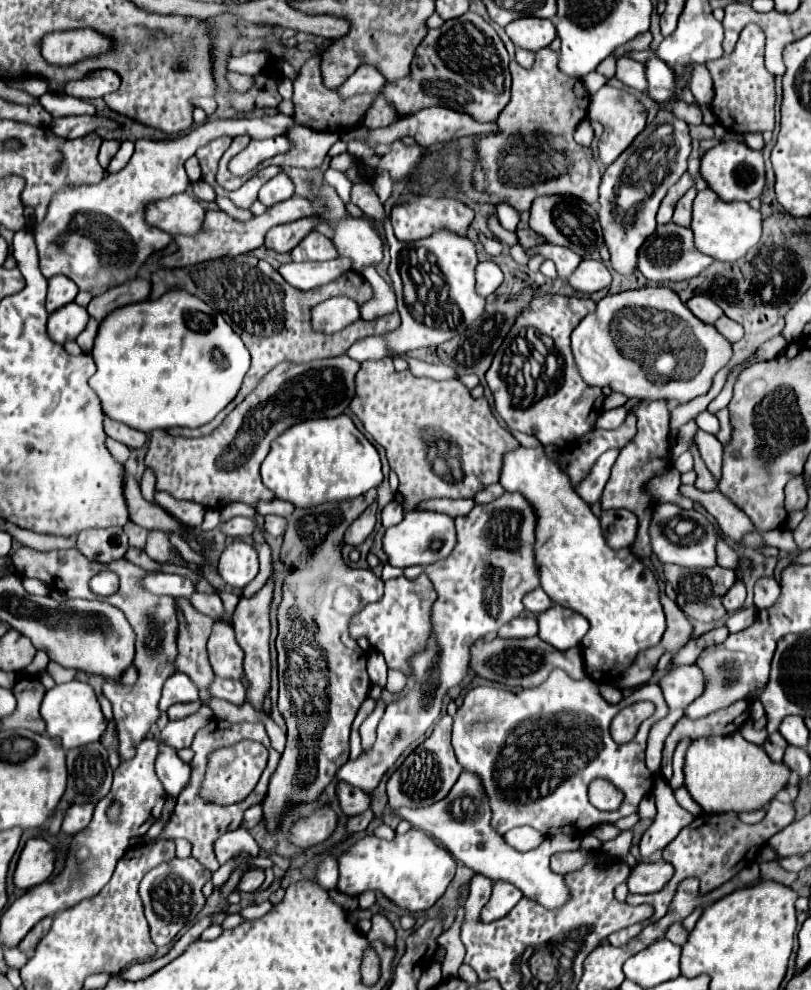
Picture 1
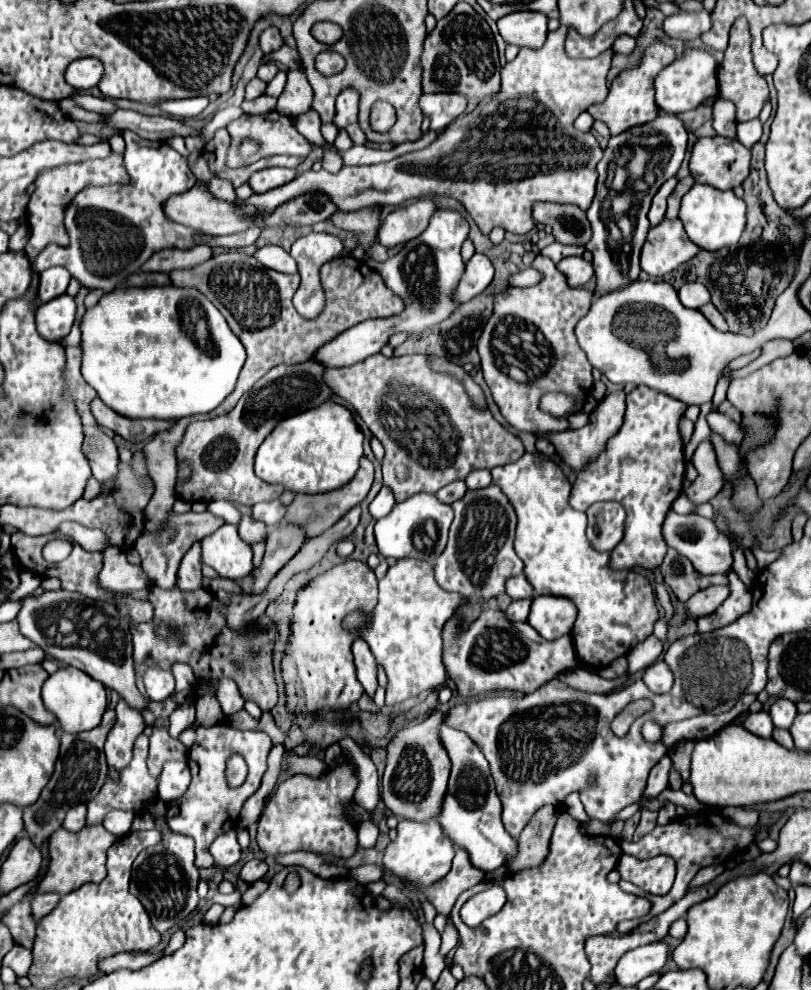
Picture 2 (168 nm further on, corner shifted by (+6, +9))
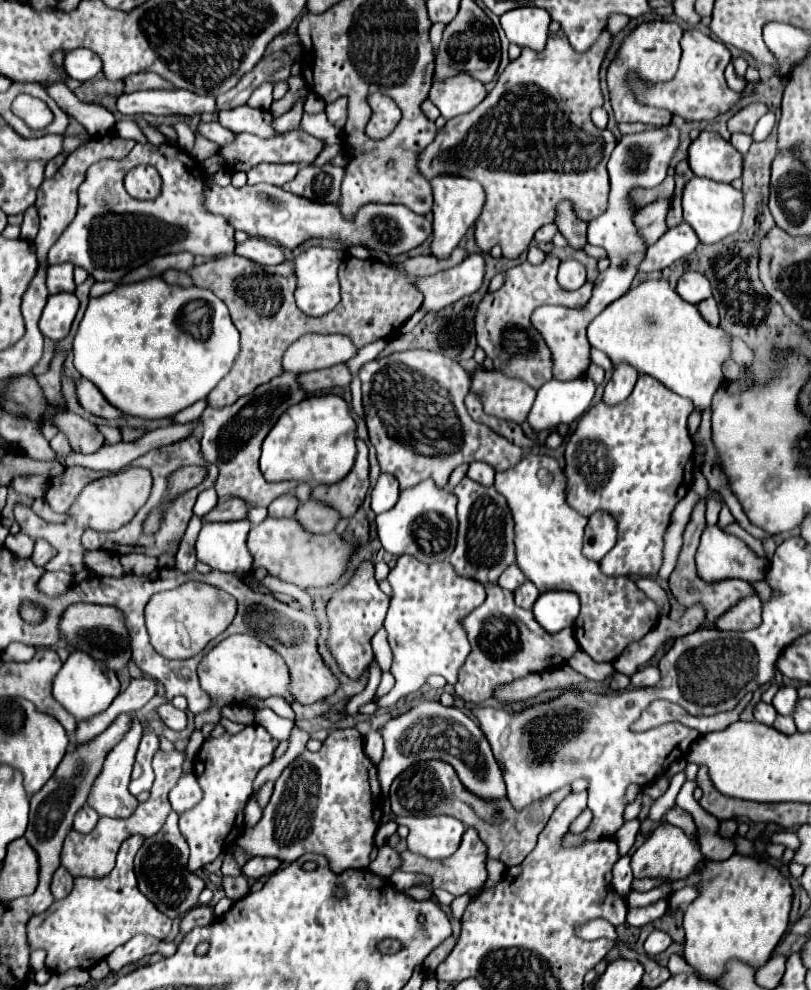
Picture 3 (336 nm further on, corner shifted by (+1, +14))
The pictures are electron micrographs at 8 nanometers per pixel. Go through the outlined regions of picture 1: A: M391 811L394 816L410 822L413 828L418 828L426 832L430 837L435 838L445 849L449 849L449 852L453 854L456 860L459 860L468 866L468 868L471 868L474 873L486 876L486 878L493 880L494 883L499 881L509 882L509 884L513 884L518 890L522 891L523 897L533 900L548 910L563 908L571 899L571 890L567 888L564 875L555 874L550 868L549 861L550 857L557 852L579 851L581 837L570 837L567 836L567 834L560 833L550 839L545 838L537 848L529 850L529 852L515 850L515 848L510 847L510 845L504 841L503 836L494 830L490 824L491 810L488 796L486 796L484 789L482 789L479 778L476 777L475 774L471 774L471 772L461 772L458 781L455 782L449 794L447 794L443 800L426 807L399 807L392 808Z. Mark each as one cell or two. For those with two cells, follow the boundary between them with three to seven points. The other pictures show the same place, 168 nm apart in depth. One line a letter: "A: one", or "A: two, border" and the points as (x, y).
A: one

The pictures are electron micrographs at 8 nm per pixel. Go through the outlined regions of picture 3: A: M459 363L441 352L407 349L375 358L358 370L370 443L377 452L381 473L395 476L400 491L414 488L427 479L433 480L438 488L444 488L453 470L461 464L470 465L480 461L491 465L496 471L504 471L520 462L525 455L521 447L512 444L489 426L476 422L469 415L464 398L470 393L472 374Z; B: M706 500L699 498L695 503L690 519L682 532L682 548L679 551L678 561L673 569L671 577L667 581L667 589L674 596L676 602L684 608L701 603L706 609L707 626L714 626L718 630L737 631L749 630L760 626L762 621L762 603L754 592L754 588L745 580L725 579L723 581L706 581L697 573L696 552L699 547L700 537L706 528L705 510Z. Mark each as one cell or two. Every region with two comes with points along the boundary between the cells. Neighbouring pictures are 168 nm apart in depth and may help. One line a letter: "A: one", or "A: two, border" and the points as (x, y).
A: one
B: two, border (754, 592), (742, 596), (723, 612), (713, 622), (713, 625)

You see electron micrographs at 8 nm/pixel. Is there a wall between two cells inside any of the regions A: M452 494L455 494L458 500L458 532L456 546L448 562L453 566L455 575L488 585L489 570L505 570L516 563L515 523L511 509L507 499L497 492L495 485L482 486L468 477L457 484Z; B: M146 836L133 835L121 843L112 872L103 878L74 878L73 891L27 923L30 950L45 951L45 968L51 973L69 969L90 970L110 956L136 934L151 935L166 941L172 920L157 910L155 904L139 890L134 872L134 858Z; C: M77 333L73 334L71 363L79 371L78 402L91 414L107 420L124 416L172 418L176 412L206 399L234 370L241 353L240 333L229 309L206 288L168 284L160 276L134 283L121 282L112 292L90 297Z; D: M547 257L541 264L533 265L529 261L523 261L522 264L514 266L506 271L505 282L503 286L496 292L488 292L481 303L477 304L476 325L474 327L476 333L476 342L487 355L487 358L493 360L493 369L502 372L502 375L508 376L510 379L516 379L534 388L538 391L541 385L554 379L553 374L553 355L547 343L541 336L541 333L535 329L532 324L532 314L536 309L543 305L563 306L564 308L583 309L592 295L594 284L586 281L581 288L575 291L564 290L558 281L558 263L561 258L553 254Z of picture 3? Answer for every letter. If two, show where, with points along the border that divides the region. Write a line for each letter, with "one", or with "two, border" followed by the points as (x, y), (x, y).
A: one
B: one
C: two, border (80, 377), (88, 379), (125, 415)
D: one

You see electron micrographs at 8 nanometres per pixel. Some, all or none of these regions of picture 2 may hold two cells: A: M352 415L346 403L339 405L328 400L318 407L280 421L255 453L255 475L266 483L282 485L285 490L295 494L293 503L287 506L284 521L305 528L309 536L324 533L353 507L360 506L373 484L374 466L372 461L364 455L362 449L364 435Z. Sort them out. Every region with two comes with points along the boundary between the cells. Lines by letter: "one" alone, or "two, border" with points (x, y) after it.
A: two, border (363, 453), (359, 458), (355, 474), (345, 484), (326, 492), (299, 492), (295, 494)

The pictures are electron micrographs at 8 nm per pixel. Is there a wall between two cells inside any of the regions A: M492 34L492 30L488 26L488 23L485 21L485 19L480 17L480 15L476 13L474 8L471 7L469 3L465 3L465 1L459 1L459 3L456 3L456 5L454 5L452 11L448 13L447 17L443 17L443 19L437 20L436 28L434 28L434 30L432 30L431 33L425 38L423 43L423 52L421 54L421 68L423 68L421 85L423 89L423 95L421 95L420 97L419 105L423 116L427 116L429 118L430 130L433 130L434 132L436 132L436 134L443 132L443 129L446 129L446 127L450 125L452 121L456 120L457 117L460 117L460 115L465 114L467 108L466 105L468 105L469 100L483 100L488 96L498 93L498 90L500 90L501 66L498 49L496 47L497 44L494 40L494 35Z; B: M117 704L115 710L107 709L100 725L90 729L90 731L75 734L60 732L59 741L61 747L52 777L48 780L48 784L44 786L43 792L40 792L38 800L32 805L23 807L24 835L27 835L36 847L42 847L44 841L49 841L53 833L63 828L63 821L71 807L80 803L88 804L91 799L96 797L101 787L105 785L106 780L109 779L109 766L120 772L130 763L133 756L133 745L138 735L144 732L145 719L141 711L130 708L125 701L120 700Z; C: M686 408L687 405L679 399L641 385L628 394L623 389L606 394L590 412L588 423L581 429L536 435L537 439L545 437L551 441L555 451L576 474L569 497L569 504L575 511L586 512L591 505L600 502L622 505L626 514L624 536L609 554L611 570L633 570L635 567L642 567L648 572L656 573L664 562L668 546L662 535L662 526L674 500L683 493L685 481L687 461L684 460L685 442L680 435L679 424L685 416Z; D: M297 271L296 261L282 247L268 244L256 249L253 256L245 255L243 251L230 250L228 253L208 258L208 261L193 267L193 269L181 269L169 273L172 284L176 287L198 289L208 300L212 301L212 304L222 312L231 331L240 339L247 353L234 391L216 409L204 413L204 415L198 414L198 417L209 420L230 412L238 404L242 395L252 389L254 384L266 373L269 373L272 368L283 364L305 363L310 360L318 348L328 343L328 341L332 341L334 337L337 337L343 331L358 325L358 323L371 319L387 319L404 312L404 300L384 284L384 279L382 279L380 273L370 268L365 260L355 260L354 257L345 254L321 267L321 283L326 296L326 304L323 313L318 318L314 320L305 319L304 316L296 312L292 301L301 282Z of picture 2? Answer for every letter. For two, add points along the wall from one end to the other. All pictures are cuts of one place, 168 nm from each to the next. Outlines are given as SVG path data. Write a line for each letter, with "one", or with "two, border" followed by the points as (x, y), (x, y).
A: two, border (423, 94), (452, 91), (459, 92), (469, 99)
B: two, border (115, 710), (115, 721), (107, 732), (103, 746), (105, 761), (109, 765)
C: two, border (627, 394), (621, 425), (606, 442), (603, 449), (576, 474)
D: two, border (253, 255), (261, 264), (268, 268), (284, 273), (296, 273)

